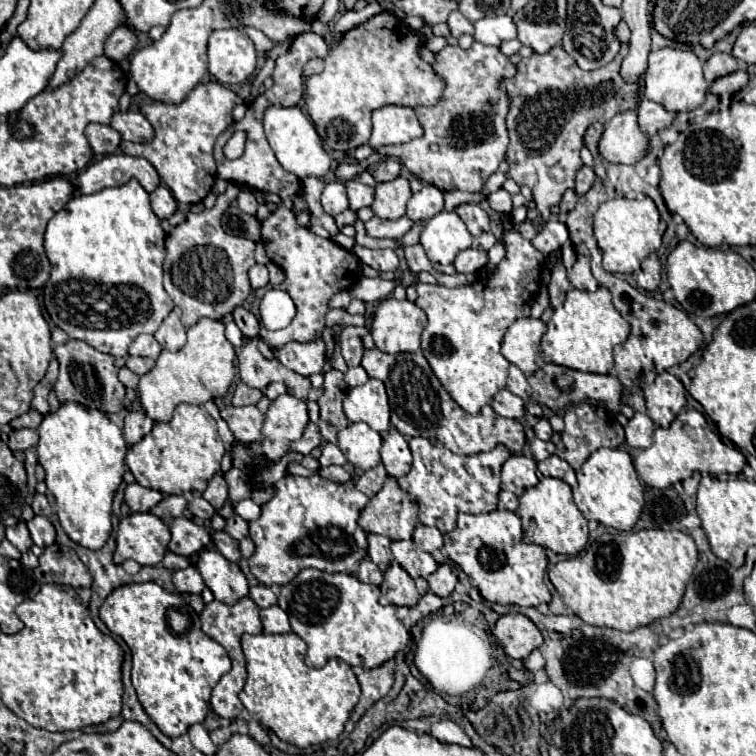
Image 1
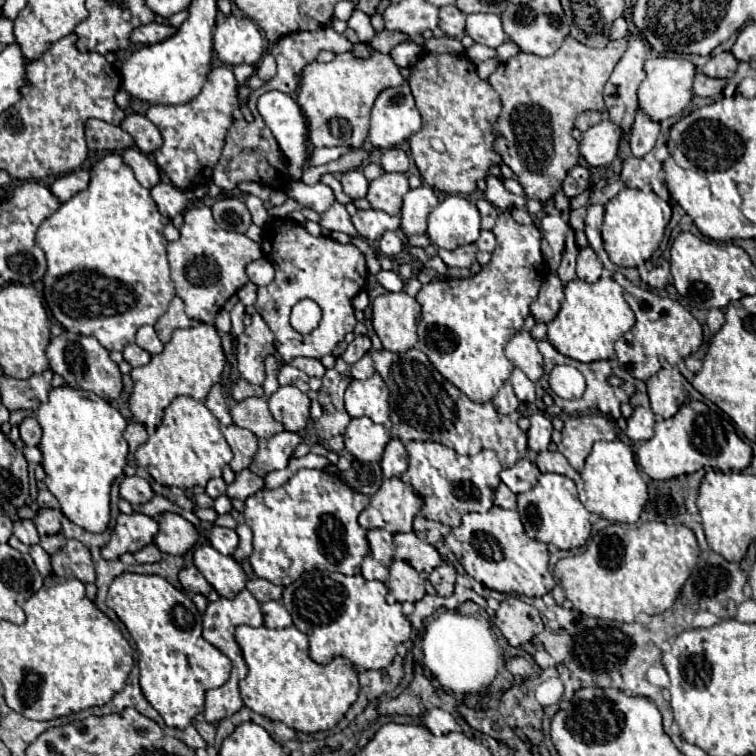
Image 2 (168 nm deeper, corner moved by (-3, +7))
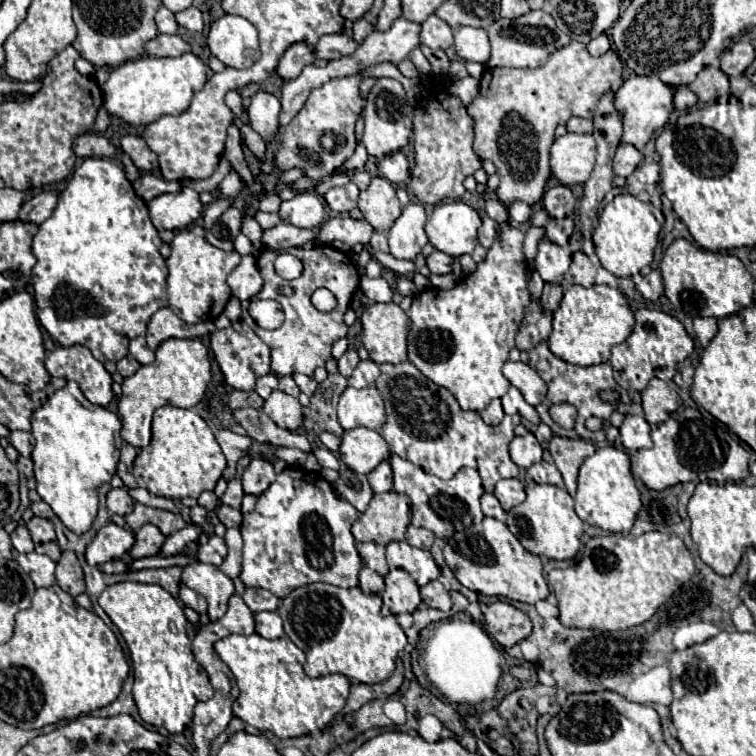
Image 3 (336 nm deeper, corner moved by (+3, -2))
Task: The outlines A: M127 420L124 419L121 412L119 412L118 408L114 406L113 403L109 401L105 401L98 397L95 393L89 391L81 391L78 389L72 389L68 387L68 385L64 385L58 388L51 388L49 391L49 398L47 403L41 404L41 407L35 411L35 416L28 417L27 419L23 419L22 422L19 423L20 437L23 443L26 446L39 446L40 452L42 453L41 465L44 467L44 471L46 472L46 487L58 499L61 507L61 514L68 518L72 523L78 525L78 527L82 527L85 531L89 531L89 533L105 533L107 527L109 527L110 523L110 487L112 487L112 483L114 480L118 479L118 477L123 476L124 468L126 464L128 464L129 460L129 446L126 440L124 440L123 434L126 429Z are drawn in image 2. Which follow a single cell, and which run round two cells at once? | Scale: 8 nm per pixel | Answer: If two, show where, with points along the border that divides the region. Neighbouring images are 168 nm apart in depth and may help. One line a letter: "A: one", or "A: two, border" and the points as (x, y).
A: two, border (35, 416), (34, 418), (42, 431), (39, 445)

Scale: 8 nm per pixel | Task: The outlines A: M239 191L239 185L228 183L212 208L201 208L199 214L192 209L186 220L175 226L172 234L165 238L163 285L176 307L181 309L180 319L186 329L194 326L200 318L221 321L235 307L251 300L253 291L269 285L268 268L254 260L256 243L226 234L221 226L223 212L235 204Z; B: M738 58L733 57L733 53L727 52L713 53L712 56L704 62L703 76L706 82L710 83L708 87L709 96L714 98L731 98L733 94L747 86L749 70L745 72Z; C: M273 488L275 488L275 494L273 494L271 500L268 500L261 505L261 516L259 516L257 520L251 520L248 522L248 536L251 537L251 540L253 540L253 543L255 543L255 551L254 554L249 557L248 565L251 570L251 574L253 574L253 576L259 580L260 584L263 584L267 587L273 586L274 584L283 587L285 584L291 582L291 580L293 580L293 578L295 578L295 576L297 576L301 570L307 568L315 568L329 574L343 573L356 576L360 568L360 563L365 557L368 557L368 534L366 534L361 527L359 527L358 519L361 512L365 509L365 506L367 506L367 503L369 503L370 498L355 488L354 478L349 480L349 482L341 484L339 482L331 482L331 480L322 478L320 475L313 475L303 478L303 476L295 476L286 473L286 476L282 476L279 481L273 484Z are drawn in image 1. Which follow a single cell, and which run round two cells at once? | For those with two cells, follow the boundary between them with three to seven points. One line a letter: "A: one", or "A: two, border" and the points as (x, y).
A: two, border (256, 263), (247, 271), (252, 291)
B: two, border (742, 67), (717, 77), (710, 83)
C: one

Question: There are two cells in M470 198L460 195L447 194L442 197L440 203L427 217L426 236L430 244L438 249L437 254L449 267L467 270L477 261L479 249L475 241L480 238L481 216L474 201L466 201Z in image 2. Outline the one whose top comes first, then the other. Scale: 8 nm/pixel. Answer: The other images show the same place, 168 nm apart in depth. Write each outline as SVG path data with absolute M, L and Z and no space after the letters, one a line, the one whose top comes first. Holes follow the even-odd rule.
M447 194L427 217L426 236L437 249L453 251L480 238L481 216L474 201Z
M468 244L453 251L438 249L437 254L442 261L449 267L467 270L477 261L479 249L475 244Z

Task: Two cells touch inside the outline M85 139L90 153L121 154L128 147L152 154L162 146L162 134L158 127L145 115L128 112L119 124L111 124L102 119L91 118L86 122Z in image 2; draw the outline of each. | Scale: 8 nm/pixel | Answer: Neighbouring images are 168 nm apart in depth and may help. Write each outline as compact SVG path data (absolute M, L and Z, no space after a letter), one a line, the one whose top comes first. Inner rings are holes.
M128 112L119 127L127 131L134 139L135 146L142 153L152 154L162 146L162 134L158 127L145 115Z
M91 118L86 122L85 139L90 153L102 151L104 153L121 154L128 147L135 147L134 139L119 124L111 124L102 119Z

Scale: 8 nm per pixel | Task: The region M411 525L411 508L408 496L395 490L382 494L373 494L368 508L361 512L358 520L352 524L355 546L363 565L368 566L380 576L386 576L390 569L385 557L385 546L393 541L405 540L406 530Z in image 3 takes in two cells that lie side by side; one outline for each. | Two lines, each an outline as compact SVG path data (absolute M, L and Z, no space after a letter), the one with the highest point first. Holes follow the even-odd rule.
M395 490L382 494L373 494L368 508L361 512L358 520L352 524L351 531L357 542L376 542L385 547L393 541L405 540L406 530L411 525L411 508L408 496Z
M355 541L360 559L363 560L363 565L368 566L380 576L386 576L390 569L385 557L385 547L383 544L376 544L376 542L357 542Z

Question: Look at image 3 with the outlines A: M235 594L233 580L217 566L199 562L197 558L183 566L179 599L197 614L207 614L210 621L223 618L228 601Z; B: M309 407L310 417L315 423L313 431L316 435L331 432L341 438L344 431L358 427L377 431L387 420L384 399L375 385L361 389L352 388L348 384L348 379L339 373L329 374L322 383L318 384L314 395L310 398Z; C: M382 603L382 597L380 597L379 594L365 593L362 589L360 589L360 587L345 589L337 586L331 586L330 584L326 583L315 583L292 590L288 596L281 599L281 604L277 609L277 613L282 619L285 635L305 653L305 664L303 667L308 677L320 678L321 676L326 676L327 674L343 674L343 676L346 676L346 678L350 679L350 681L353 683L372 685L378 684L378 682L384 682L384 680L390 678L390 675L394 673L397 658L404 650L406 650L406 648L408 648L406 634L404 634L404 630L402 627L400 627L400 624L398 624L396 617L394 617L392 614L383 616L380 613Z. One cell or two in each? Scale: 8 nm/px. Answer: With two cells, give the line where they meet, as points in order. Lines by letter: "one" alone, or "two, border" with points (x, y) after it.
A: two, border (181, 584), (183, 583), (197, 591), (205, 599), (207, 613)
B: two, border (348, 384), (341, 392), (336, 405), (336, 417), (344, 430)
C: one

